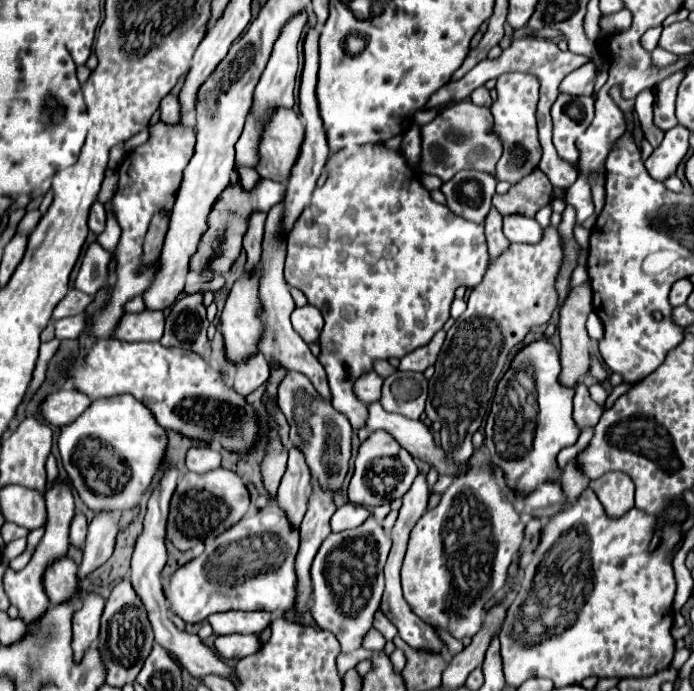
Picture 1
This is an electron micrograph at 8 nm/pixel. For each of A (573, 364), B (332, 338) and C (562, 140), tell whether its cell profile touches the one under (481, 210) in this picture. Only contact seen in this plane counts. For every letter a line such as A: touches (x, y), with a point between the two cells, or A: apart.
A: apart
B: touches (461, 217)
C: apart

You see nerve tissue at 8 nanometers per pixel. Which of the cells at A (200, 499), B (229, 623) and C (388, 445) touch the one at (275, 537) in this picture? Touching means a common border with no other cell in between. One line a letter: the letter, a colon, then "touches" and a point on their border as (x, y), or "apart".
A: touches (224, 530)
B: touches (239, 610)
C: apart

